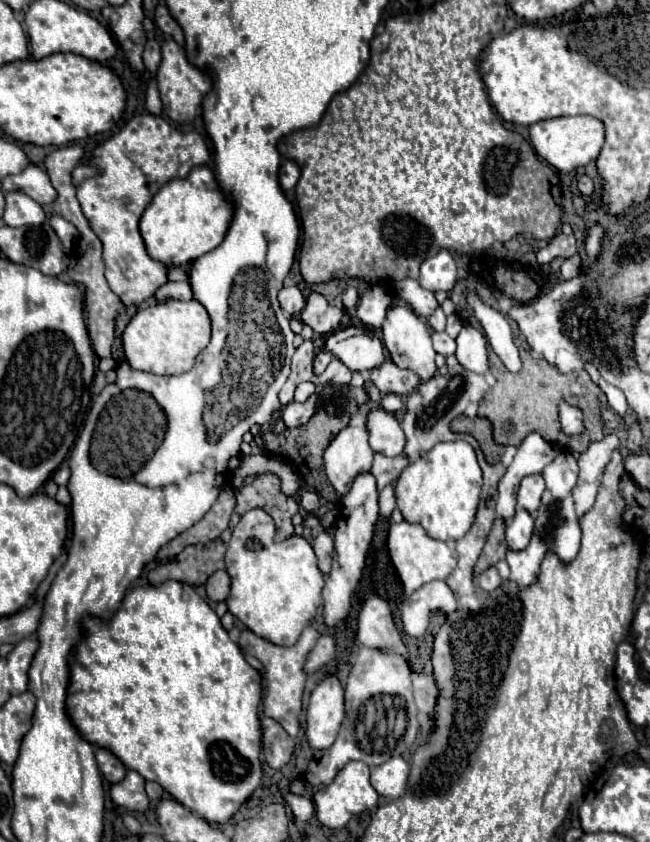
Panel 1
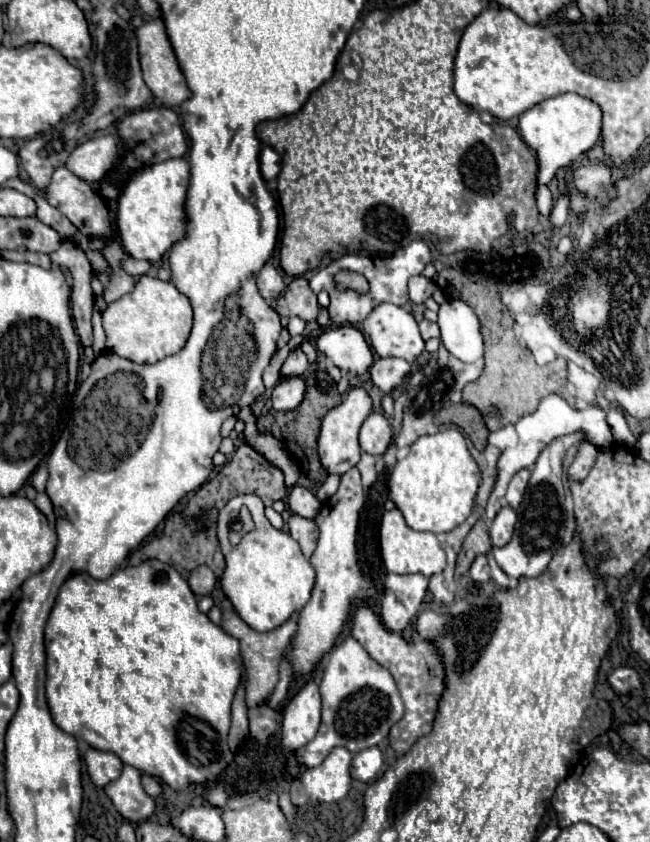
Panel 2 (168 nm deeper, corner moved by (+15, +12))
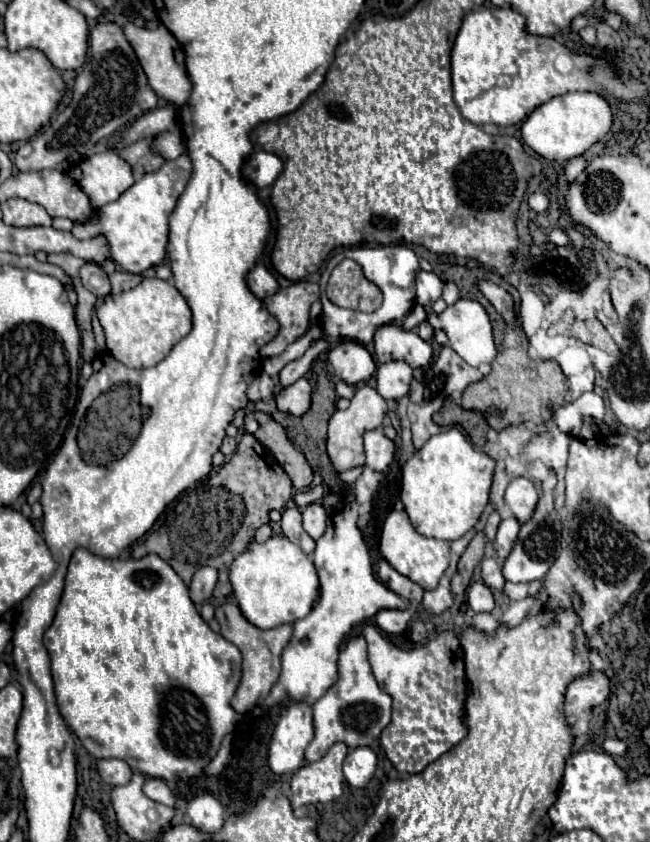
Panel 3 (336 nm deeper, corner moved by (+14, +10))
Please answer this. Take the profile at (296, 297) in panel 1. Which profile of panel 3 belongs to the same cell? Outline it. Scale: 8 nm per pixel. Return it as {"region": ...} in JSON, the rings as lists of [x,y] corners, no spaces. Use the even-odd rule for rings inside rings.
{"region":[[[256,264],[256,266],[250,270],[246,282],[248,282],[248,288],[252,290],[252,294],[254,294],[256,298],[260,298],[260,300],[278,292],[278,282],[276,282],[276,278],[274,278],[264,266],[260,266],[260,264]]]}

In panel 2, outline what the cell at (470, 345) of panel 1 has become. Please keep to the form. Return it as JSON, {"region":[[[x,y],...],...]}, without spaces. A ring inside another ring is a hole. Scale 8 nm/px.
{"region":[[[445,300],[439,308],[437,326],[441,328],[441,342],[445,348],[459,358],[461,362],[475,362],[483,356],[483,336],[481,336],[481,322],[473,308],[463,300]]]}

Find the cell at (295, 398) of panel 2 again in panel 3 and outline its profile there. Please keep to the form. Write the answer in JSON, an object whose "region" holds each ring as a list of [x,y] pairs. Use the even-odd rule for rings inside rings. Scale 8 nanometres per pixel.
{"region":[[[300,378],[292,386],[282,388],[282,392],[276,396],[278,410],[292,416],[302,416],[310,408],[310,394],[312,394],[310,382],[306,378]]]}

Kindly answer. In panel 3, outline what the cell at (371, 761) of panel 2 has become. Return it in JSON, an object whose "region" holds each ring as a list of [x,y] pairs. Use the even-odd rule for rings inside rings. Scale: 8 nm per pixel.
{"region":[[[354,748],[352,752],[348,752],[344,760],[346,782],[354,788],[366,786],[374,776],[376,764],[378,764],[378,758],[370,748]]]}

